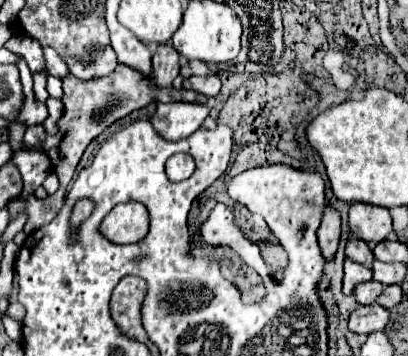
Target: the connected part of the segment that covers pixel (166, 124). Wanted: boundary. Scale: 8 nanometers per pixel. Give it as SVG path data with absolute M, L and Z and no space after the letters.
M184 101L168 105L158 103L158 109L152 117L152 125L164 139L178 141L200 129L208 113L210 113L208 105L194 105Z

